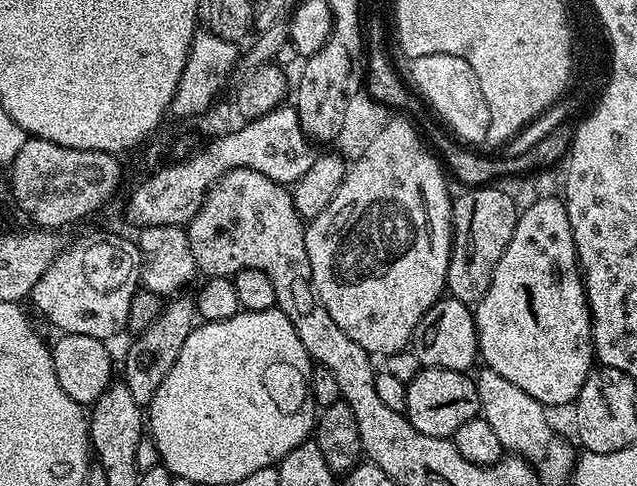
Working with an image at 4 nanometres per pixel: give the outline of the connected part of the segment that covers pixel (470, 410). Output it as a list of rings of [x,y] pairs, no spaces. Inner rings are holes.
[[[420,367],[417,378],[413,378],[407,386],[407,420],[421,434],[430,436],[454,437],[455,431],[465,422],[476,419],[480,415],[479,394],[475,389],[475,380],[467,372],[454,372],[444,368]]]

